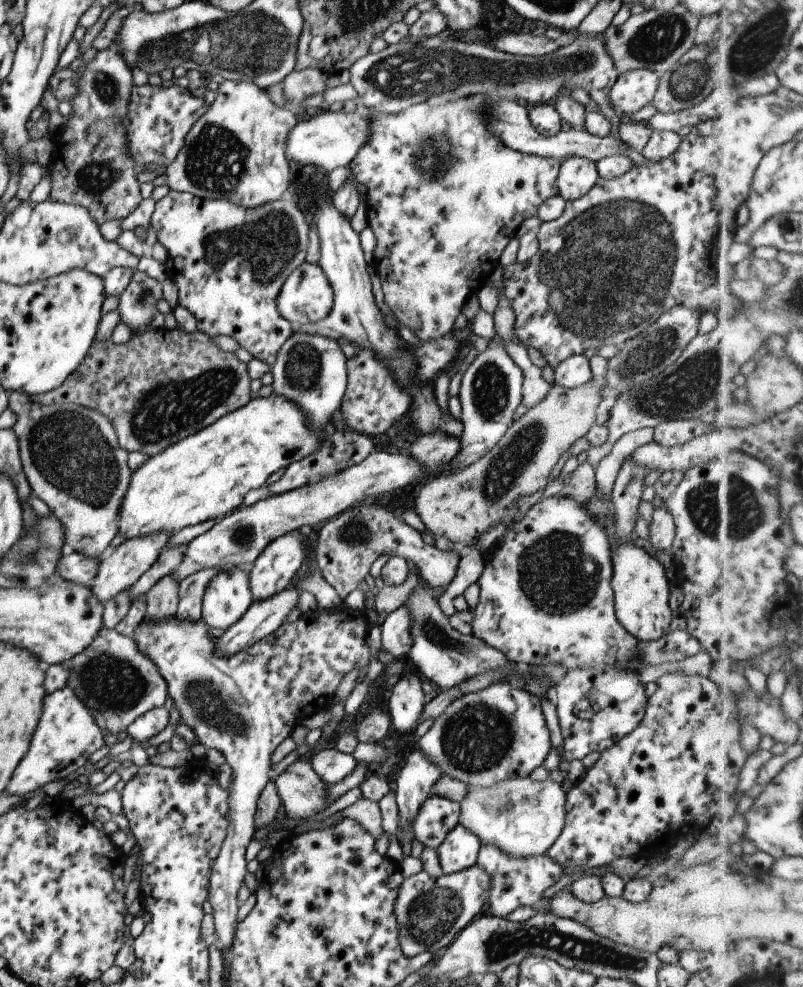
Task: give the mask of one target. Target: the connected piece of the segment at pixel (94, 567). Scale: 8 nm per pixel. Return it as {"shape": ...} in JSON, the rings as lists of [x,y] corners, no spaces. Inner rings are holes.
{"shape":[[[78,552],[70,556],[61,556],[56,568],[56,574],[64,581],[76,585],[88,586],[96,577],[100,559],[92,559]]]}

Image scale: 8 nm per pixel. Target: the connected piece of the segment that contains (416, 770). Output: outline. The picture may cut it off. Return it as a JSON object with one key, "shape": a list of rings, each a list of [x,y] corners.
{"shape":[[[420,750],[408,756],[408,762],[395,777],[394,798],[399,811],[399,828],[396,836],[404,858],[412,853],[413,823],[421,805],[431,794],[431,787],[442,777],[441,771],[422,755]]]}

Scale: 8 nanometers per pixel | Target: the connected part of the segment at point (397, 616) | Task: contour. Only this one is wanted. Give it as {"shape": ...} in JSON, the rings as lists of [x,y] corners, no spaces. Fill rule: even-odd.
{"shape":[[[405,604],[393,613],[388,614],[381,625],[382,646],[380,652],[392,654],[394,659],[408,655],[412,647],[411,621],[405,608]]]}

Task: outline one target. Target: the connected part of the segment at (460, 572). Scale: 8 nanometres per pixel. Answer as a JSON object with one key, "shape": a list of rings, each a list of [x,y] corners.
{"shape":[[[473,548],[461,553],[452,582],[450,582],[443,595],[437,600],[440,610],[446,617],[449,618],[457,612],[454,608],[453,600],[457,596],[463,595],[465,590],[480,578],[486,564],[483,558],[484,554]]]}

